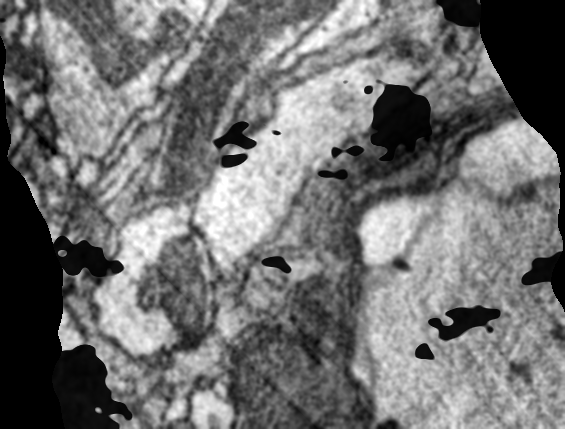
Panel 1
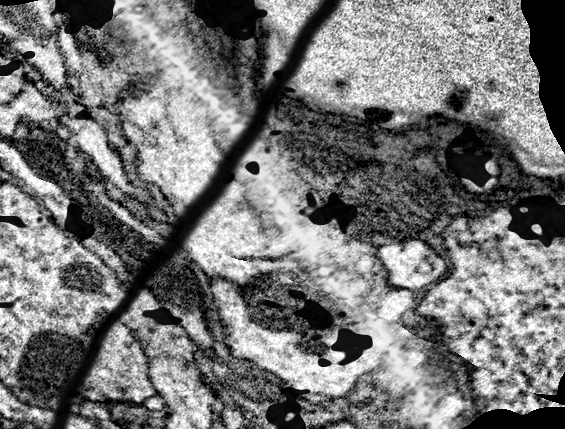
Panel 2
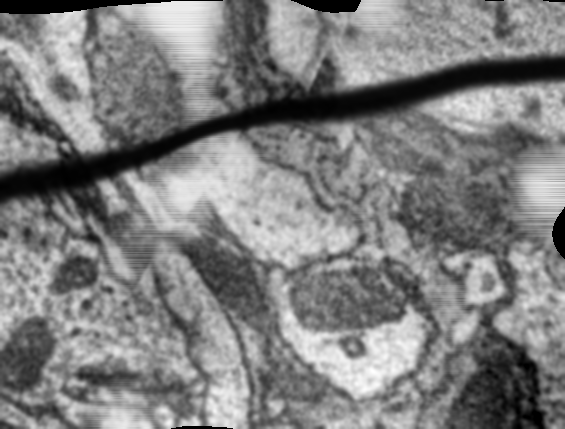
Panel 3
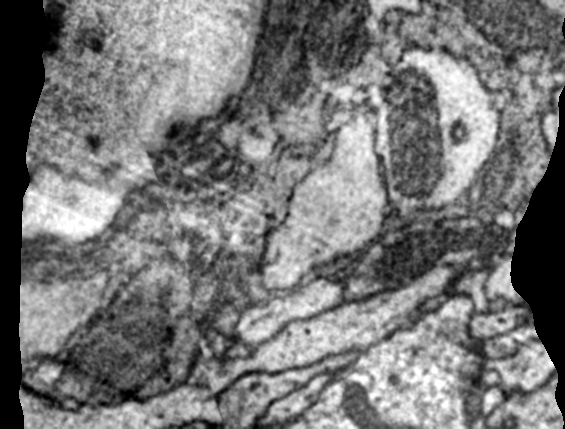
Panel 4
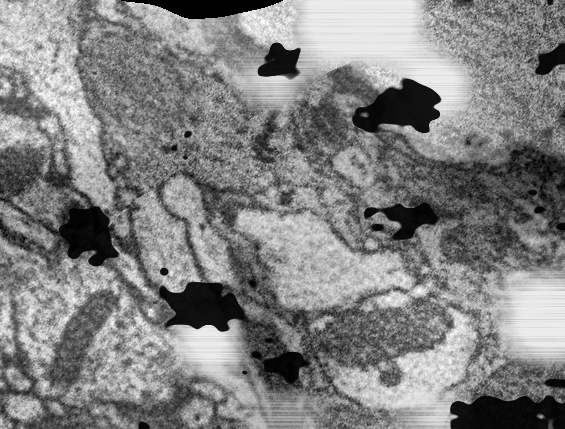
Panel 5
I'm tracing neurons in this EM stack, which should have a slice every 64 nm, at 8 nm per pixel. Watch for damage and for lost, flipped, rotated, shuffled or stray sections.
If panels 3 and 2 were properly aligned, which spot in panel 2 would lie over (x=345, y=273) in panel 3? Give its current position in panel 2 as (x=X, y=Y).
(x=290, y=271)

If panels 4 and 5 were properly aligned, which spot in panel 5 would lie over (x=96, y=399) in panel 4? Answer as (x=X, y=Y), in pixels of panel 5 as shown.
(x=81, y=54)

